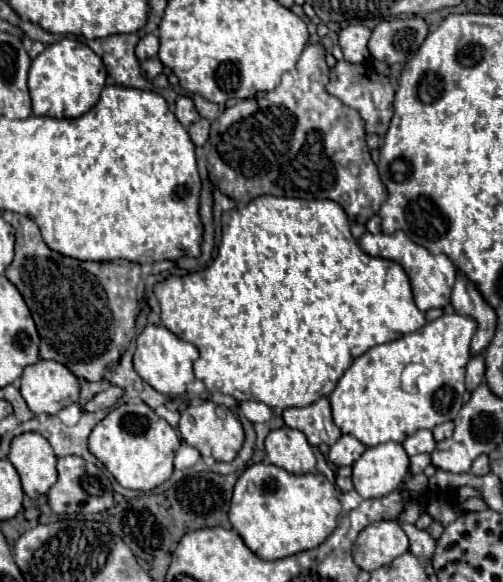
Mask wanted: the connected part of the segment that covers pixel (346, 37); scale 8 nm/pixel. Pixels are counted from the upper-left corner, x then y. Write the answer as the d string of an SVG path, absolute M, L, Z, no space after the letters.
M351 24L339 32L339 46L345 54L345 60L351 64L361 64L369 58L367 42L371 38L371 30L361 24Z

